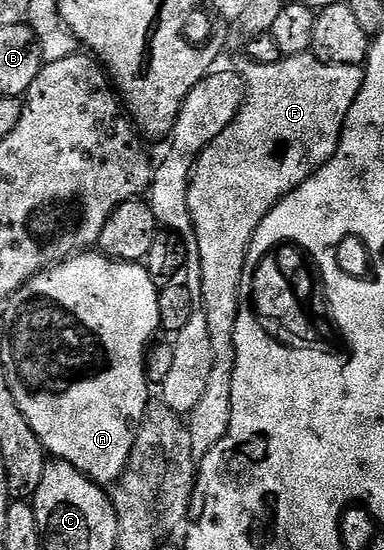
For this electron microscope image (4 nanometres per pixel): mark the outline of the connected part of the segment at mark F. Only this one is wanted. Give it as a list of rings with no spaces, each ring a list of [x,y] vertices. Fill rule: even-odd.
[[[310,52],[298,54],[292,58],[284,56],[280,62],[274,62],[273,64],[248,61],[246,65],[247,67],[242,67],[241,73],[243,83],[247,85],[247,99],[243,101],[243,106],[239,110],[239,115],[233,120],[233,124],[229,124],[229,128],[225,128],[225,132],[221,132],[221,136],[217,136],[217,140],[213,140],[201,152],[201,156],[195,162],[195,167],[191,173],[191,183],[189,184],[189,216],[193,220],[193,228],[195,229],[193,242],[194,245],[199,245],[199,286],[197,286],[197,292],[203,297],[202,306],[205,308],[205,320],[209,320],[209,340],[213,340],[213,372],[209,376],[209,388],[205,392],[205,396],[201,396],[201,404],[197,404],[197,408],[193,408],[193,412],[189,416],[193,452],[196,459],[199,460],[203,459],[226,436],[229,428],[231,409],[233,408],[231,393],[233,392],[233,372],[235,371],[235,329],[237,328],[237,314],[239,312],[239,293],[243,283],[247,253],[251,247],[253,236],[257,232],[261,220],[265,220],[265,216],[269,216],[269,212],[283,197],[297,189],[305,180],[309,180],[309,176],[316,174],[335,155],[341,140],[343,125],[349,116],[349,108],[353,108],[363,83],[363,66],[329,64],[321,61]]]

